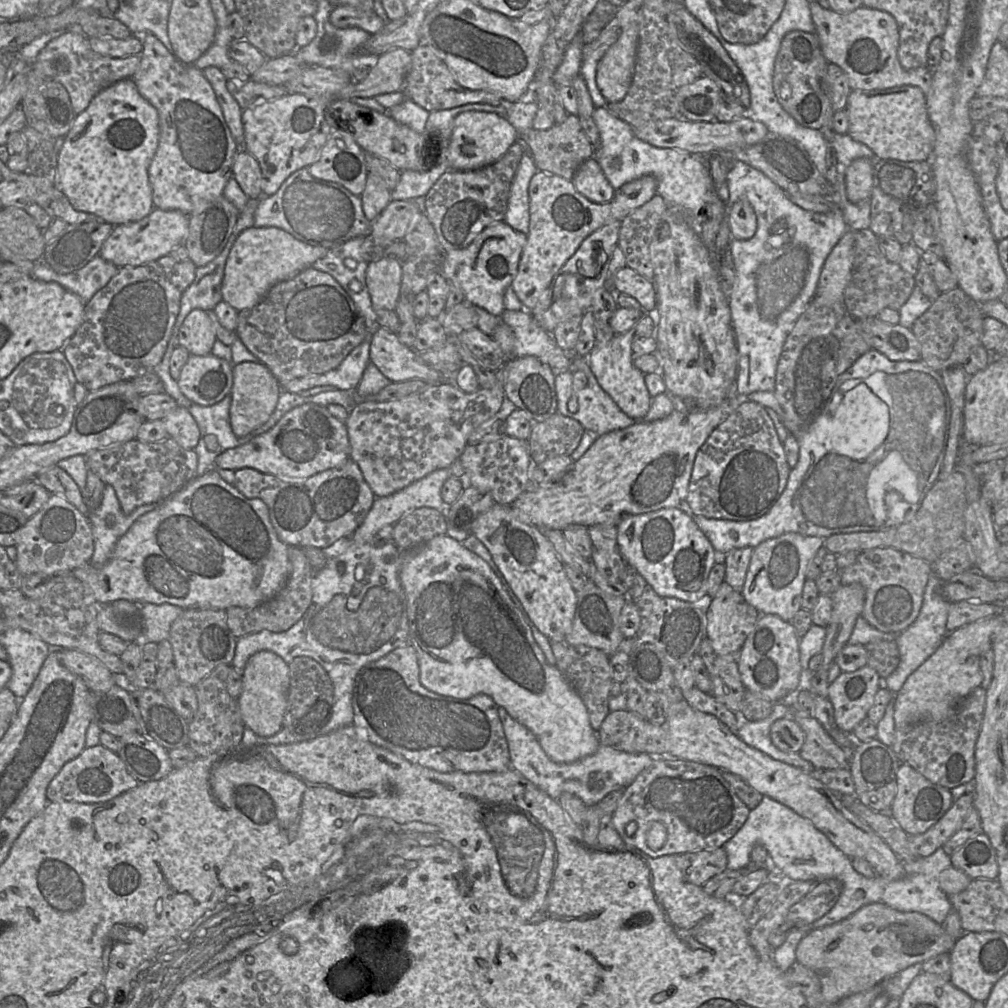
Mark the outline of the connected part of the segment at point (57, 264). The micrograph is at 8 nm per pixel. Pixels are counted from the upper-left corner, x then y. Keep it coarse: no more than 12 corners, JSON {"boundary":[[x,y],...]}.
{"boundary":[[104,221],[68,225],[41,260],[58,274],[99,255],[113,228]]}

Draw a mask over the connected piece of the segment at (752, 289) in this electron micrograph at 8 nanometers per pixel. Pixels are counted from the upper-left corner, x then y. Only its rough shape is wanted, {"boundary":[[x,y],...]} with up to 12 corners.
{"boundary":[[735,161],[728,203],[757,230],[732,240],[735,393],[773,392],[787,336],[848,231]]}

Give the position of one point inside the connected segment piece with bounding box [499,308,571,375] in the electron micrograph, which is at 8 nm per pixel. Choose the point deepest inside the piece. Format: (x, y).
(531, 339)

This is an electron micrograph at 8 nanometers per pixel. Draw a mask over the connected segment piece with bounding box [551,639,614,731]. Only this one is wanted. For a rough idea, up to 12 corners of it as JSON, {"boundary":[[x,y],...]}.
{"boundary":[[552,640],[555,666],[598,731],[610,713],[610,656]]}

